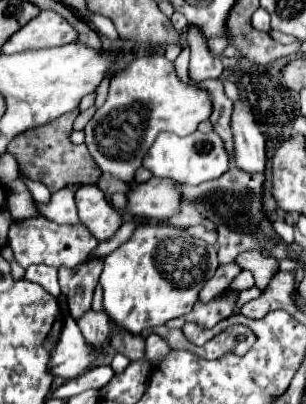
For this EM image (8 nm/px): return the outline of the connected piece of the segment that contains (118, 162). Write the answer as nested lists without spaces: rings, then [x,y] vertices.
[[[163,55],[137,57],[111,79],[105,105],[97,109],[85,127],[85,145],[103,173],[133,183],[135,171],[141,167],[145,153],[161,131],[191,135],[201,121],[209,119],[209,115],[209,95],[193,85],[183,85],[175,75],[171,61]]]

